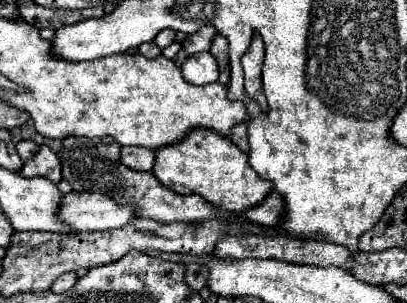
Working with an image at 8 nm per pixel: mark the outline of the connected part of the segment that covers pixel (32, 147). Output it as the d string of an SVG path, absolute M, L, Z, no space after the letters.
M20 141L20 143L16 143L16 151L18 151L18 155L20 155L22 161L30 159L36 153L36 149L38 149L38 145L32 143L32 141Z

